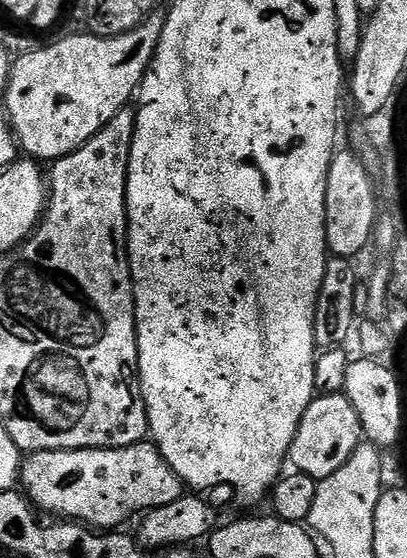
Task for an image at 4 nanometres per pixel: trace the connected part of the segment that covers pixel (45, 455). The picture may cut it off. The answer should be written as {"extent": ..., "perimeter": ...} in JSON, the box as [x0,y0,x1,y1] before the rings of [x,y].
{"extent":[18,441,186,529],"perimeter":[[[151,441],[118,449],[34,451],[23,460],[18,483],[40,510],[101,529],[119,528],[131,515],[170,505],[186,494],[184,482]]]}

